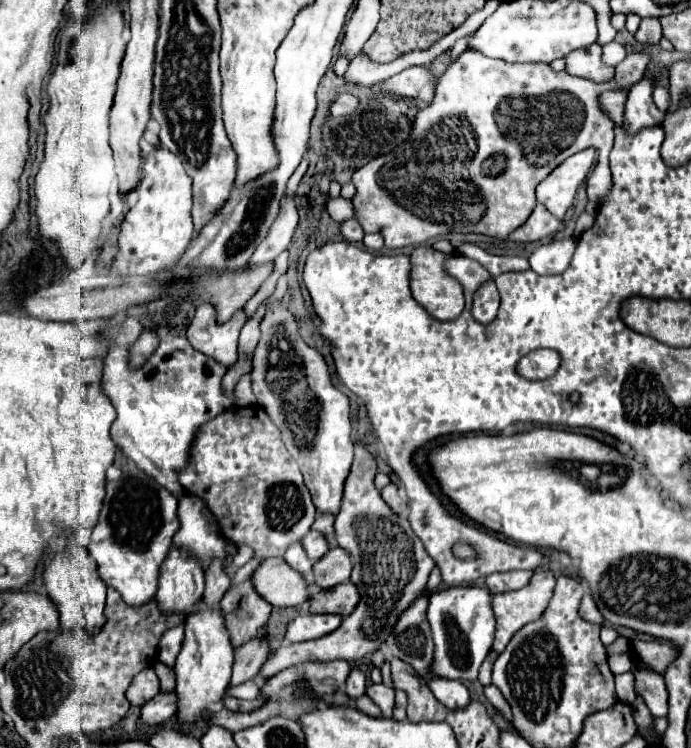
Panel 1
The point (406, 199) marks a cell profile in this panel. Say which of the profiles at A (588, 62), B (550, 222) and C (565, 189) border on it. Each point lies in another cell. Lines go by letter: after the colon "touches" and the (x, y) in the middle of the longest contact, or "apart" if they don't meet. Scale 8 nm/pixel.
A: touches (590, 79)
B: touches (524, 223)
C: touches (564, 160)

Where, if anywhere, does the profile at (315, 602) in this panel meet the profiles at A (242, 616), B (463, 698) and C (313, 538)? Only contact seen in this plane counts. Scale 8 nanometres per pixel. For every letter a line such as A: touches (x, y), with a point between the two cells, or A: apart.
A: apart
B: apart
C: apart

